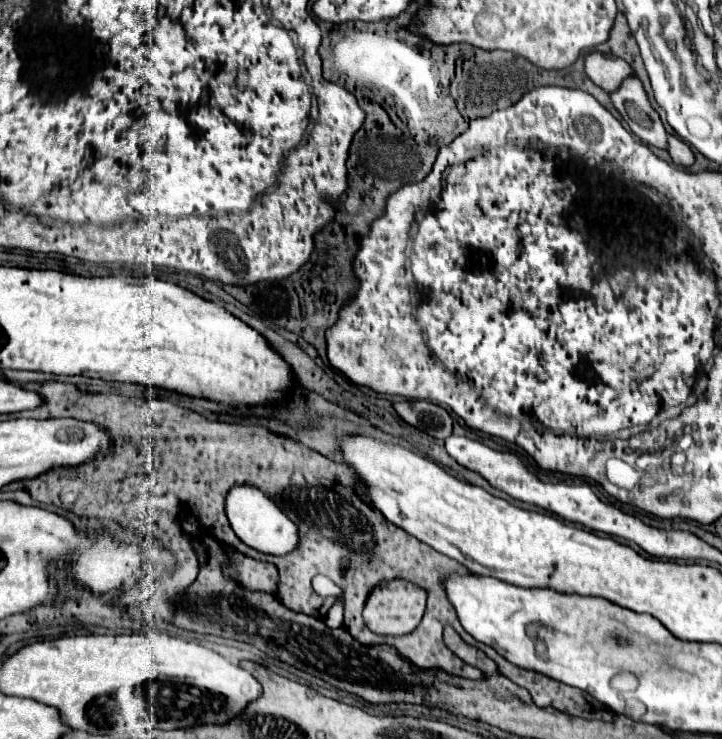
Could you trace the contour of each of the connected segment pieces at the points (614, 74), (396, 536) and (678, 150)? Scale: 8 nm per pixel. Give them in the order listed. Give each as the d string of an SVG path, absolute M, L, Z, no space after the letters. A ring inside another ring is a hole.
M592 52L586 56L586 74L602 90L616 92L622 80L626 80L628 76L634 76L634 70L626 60L618 56Z
M196 422L196 424L178 424L168 426L162 424L160 430L160 446L162 446L162 460L154 460L160 484L168 488L170 492L178 494L178 500L200 518L200 522L212 528L214 538L228 548L234 548L246 556L258 558L260 554L248 546L244 546L236 534L230 528L230 522L226 518L224 502L230 492L230 488L240 484L250 484L254 488L260 488L268 496L272 496L280 508L284 508L284 514L298 526L298 548L296 552L290 552L286 556L268 556L266 560L274 562L280 568L280 584L278 584L278 600L288 610L304 612L308 614L306 594L314 594L312 590L312 578L316 574L328 574L332 568L338 572L336 584L342 586L342 604L344 604L344 628L366 646L374 644L390 644L398 648L402 656L406 656L412 664L418 668L440 668L448 674L480 680L484 674L462 662L454 652L448 650L448 646L442 640L442 628L444 624L454 626L454 630L462 636L464 642L480 648L484 654L488 654L496 666L498 672L506 678L510 678L514 684L526 688L532 694L532 700L536 706L550 706L556 710L562 710L566 714L574 714L580 718L592 718L596 708L584 698L584 692L564 686L540 672L524 670L508 660L504 660L494 648L478 644L472 636L466 634L464 628L460 628L458 616L454 606L450 604L444 582L452 574L466 576L470 574L468 568L458 564L456 560L428 548L396 524L390 524L376 508L372 506L370 498L366 496L366 488L358 486L358 476L344 464L336 464L328 458L324 458L318 452L308 450L296 440L274 436L264 428L256 426L244 426L244 424L222 424L222 422ZM386 580L408 580L418 584L428 592L428 604L426 614L422 622L414 628L414 632L406 636L382 636L370 632L370 628L362 620L362 608L364 598L376 588L380 582Z
M670 136L668 140L670 140L668 152L670 152L674 164L678 164L678 166L692 166L692 164L694 164L694 154L692 154L690 146L686 146L686 144L684 144L680 138L676 138L676 136Z

